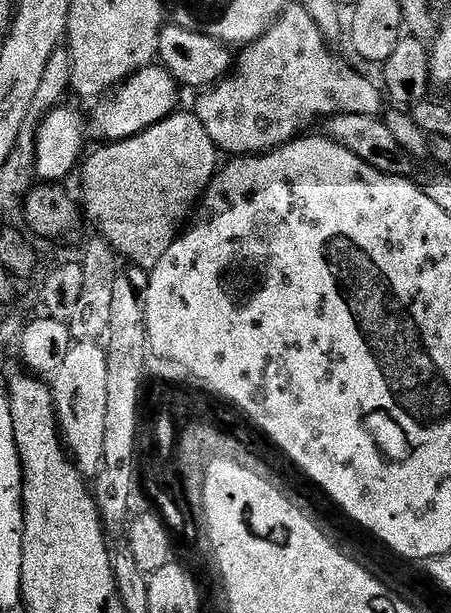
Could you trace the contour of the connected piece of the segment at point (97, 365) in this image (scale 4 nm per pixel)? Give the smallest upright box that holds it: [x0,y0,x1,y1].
[52,340,108,478]

